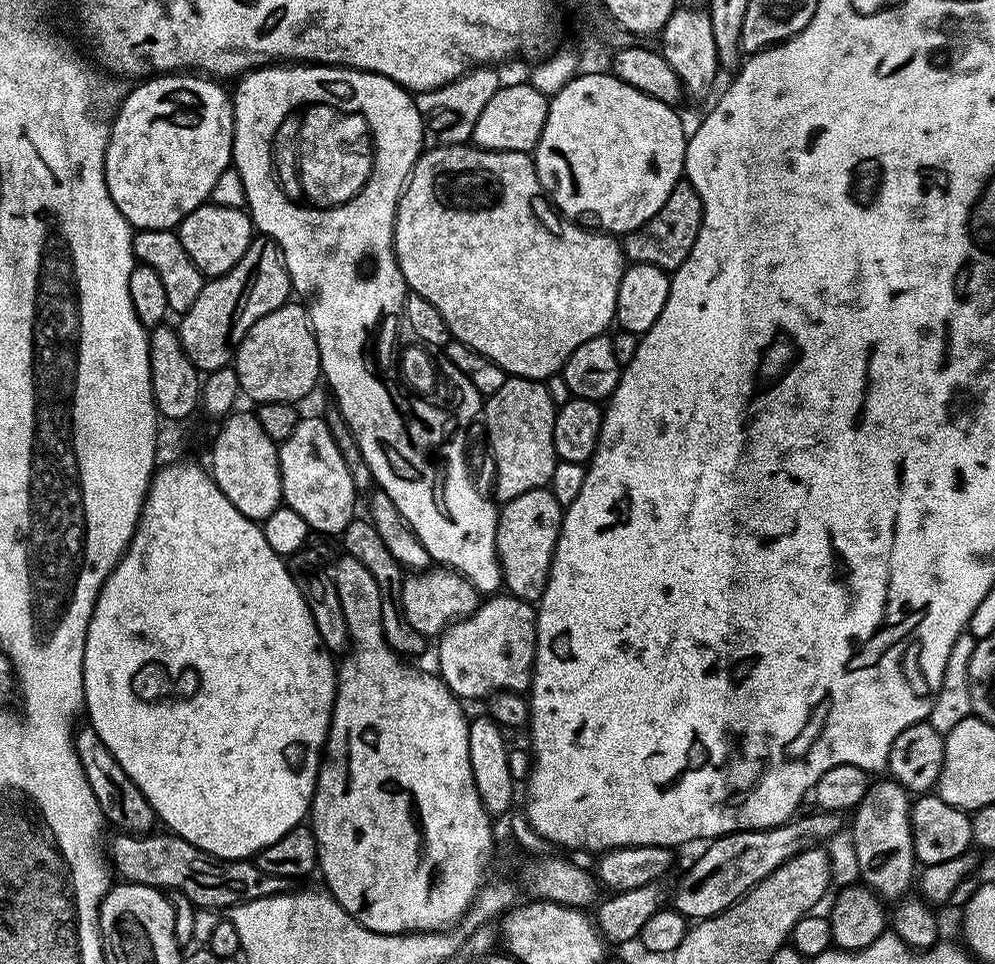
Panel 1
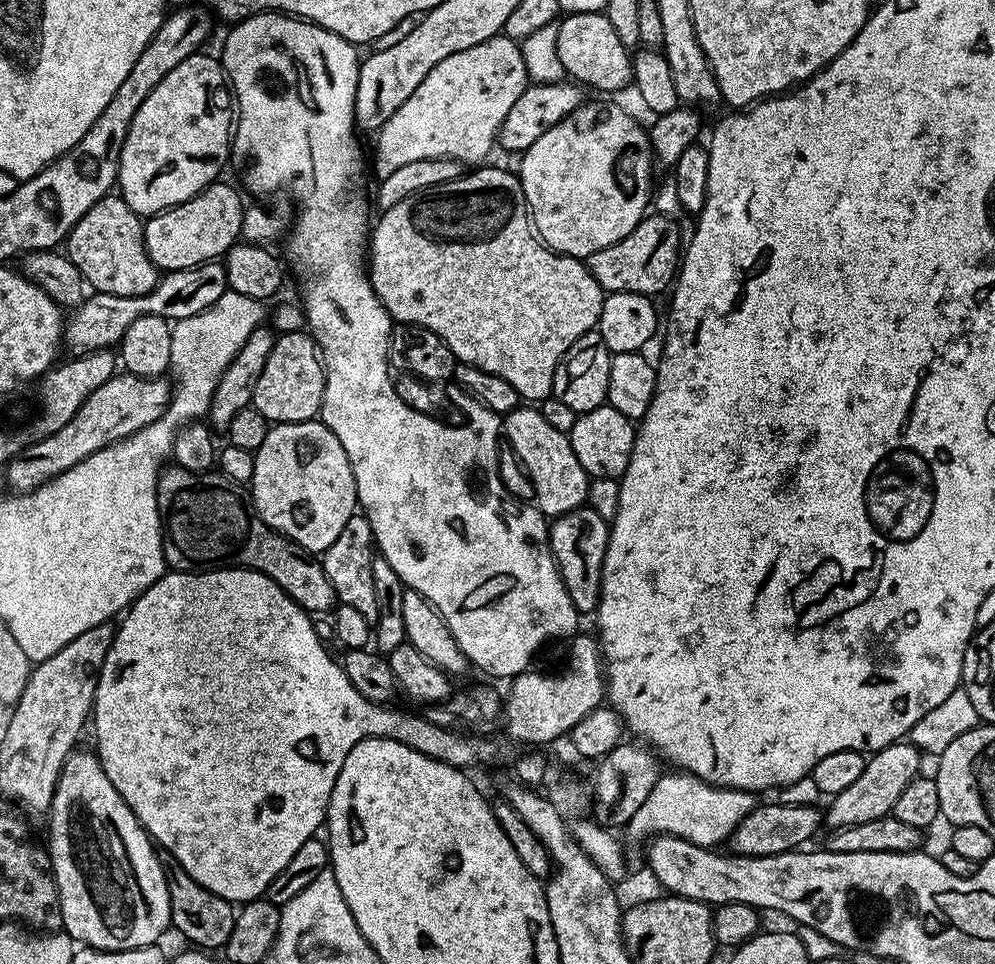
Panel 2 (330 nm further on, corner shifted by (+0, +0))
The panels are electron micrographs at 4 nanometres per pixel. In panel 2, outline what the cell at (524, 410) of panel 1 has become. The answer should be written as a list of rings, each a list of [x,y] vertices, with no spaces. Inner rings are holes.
[[[521,406],[507,413],[502,420],[502,436],[507,447],[509,444],[513,454],[520,459],[521,466],[528,471],[528,480],[536,495],[535,507],[545,517],[555,518],[575,508],[585,507],[590,479],[588,472],[582,470],[582,462],[578,462],[574,455],[568,433],[554,430],[554,426],[550,426],[550,422],[542,418],[539,407]]]

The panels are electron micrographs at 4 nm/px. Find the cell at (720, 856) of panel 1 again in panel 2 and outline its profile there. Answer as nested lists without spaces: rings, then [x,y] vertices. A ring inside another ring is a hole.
[[[897,742],[871,753],[867,757],[862,774],[854,781],[854,786],[846,786],[842,794],[827,801],[827,827],[829,824],[829,829],[839,830],[850,826],[862,826],[862,822],[874,822],[874,818],[889,815],[902,790],[906,790],[906,786],[910,786],[910,782],[921,775],[920,759],[920,749],[915,748],[910,742]]]

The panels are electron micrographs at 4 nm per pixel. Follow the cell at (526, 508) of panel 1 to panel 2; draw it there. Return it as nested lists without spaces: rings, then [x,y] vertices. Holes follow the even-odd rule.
[[[587,506],[555,517],[548,525],[548,545],[556,560],[556,568],[570,594],[570,602],[574,602],[576,611],[581,614],[595,613],[600,604],[600,583],[609,527],[609,521],[598,518],[598,514]]]

